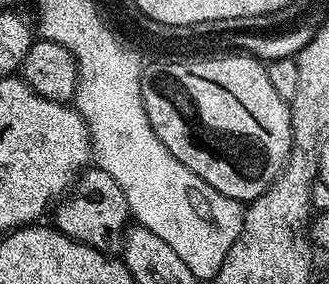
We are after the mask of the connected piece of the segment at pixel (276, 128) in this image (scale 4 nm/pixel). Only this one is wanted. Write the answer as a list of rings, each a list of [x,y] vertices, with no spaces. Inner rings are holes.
[[[246,53],[222,57],[201,57],[196,66],[187,67],[175,61],[151,63],[143,67],[141,101],[149,117],[153,133],[185,165],[193,169],[201,181],[213,185],[217,193],[238,199],[246,205],[261,197],[271,182],[283,172],[291,155],[291,109],[288,100],[273,90],[266,66]]]

